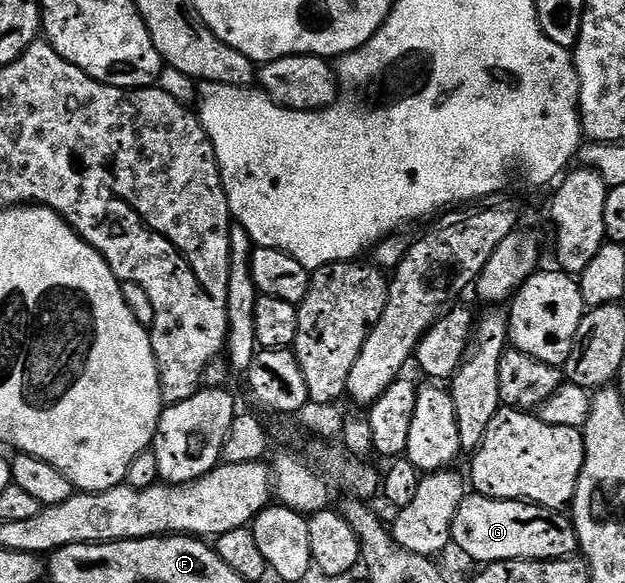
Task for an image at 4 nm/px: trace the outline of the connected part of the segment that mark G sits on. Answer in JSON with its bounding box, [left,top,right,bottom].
[451,494,579,566]

